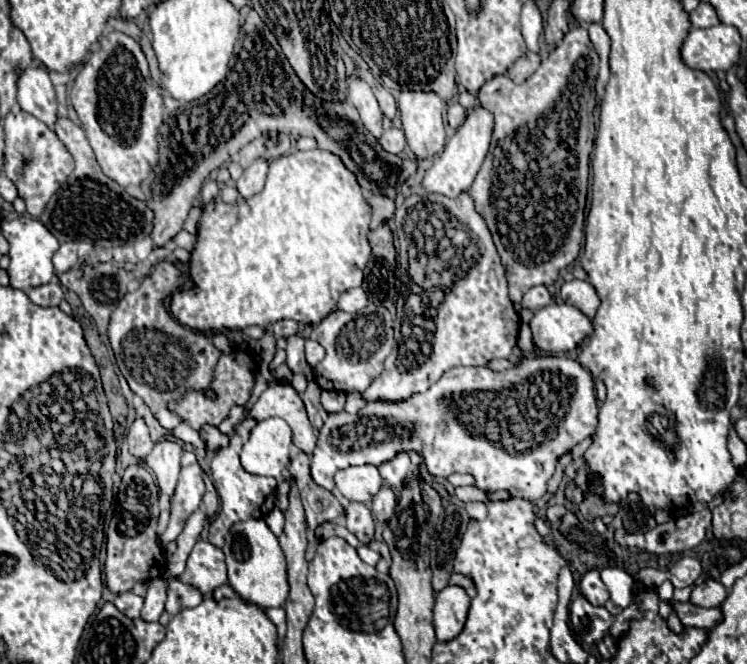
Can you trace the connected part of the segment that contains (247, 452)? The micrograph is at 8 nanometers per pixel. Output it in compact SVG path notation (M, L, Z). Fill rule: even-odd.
M279 417L259 421L241 451L241 465L253 475L281 479L289 465L291 429Z

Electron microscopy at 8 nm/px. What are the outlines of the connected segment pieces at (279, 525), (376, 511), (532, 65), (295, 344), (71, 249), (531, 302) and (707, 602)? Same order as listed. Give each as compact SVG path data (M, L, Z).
M273 509L269 515L267 515L267 525L269 525L269 529L279 537L281 535L281 531L283 531L283 523L285 523L285 515L279 511L279 509Z
M381 485L379 493L373 497L371 501L371 511L373 515L379 519L379 521L389 521L393 511L395 511L395 505L397 505L397 499L395 499L395 493L389 485Z
M527 51L527 53L521 55L521 57L517 59L517 63L513 65L513 71L517 71L517 73L515 73L515 77L511 77L511 79L517 81L517 83L521 83L521 81L525 81L537 67L539 67L539 55Z
M293 335L287 339L287 367L299 375L305 375L305 367L307 367L303 343L305 341L299 335Z
M61 243L61 247L57 249L55 257L53 257L53 265L57 269L57 273L69 271L77 261L77 245L75 243Z
M539 285L539 287L531 287L525 295L523 295L523 301L521 301L521 307L523 309L531 309L531 311L537 311L545 305L549 305L553 301L551 293L547 291L547 287Z
M707 579L703 585L693 587L691 603L699 607L719 607L721 601L725 601L725 597L727 597L725 585L715 579Z

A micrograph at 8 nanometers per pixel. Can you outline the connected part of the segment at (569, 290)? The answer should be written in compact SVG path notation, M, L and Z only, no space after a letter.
M573 279L569 283L563 283L561 285L561 299L567 305L577 307L589 319L593 319L597 309L599 309L599 297L595 293L595 287L591 283L587 283L587 281Z

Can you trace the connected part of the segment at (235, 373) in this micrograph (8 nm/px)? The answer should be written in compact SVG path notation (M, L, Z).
M241 349L221 353L219 363L215 365L215 371L213 371L213 381L209 385L209 389L213 391L213 397L209 397L205 389L201 389L201 391L187 389L181 399L169 401L169 411L177 413L181 417L181 421L187 423L189 427L193 427L195 431L201 431L205 425L217 427L221 421L227 419L233 405L245 405L249 401L251 391L255 387L255 369L257 369L257 361L255 361L253 353L247 353Z

